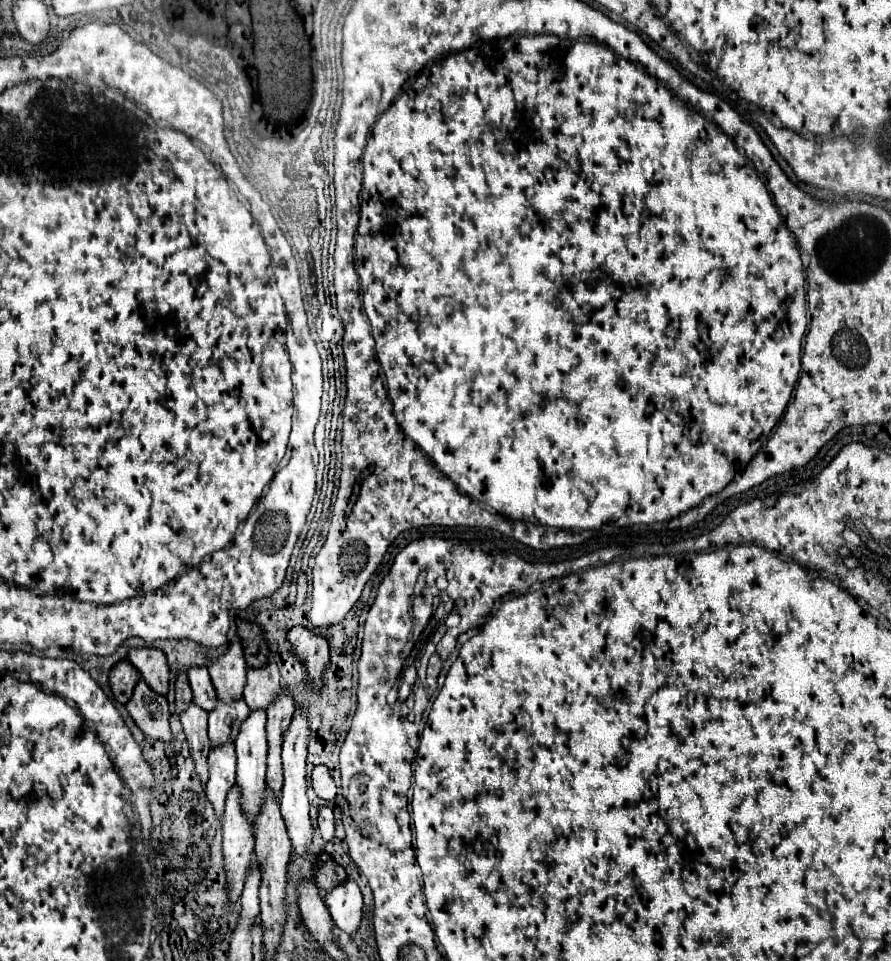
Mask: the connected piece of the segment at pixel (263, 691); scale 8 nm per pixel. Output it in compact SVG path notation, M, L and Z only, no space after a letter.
M272 656L262 668L248 668L246 670L246 686L244 686L244 700L250 710L268 708L268 698L280 690L280 672Z

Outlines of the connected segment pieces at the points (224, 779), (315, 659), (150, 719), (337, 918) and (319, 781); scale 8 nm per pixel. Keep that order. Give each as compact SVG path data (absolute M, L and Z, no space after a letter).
M228 742L228 744L214 746L210 750L208 762L210 762L210 776L208 776L208 782L206 782L206 796L212 802L216 814L222 816L228 786L232 786L232 782L236 780L234 744Z
M294 626L288 632L288 640L292 642L292 650L296 652L296 656L306 662L308 674L314 684L320 686L322 672L328 664L328 640L304 626Z
M140 680L134 688L132 698L126 704L128 714L136 722L136 726L150 738L170 740L170 726L168 726L168 702L162 694L152 692L144 680Z
M346 878L346 882L326 894L326 906L338 928L348 934L354 934L358 930L364 902L362 892L352 878Z
M316 766L312 770L312 786L314 786L314 792L318 798L322 798L322 800L336 798L336 784L326 766Z

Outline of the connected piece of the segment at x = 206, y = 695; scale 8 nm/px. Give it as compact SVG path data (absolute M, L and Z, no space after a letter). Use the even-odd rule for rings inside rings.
M194 666L188 670L188 680L192 684L192 692L194 692L194 702L200 704L204 710L212 710L216 704L216 690L214 684L210 680L208 668L206 666Z

